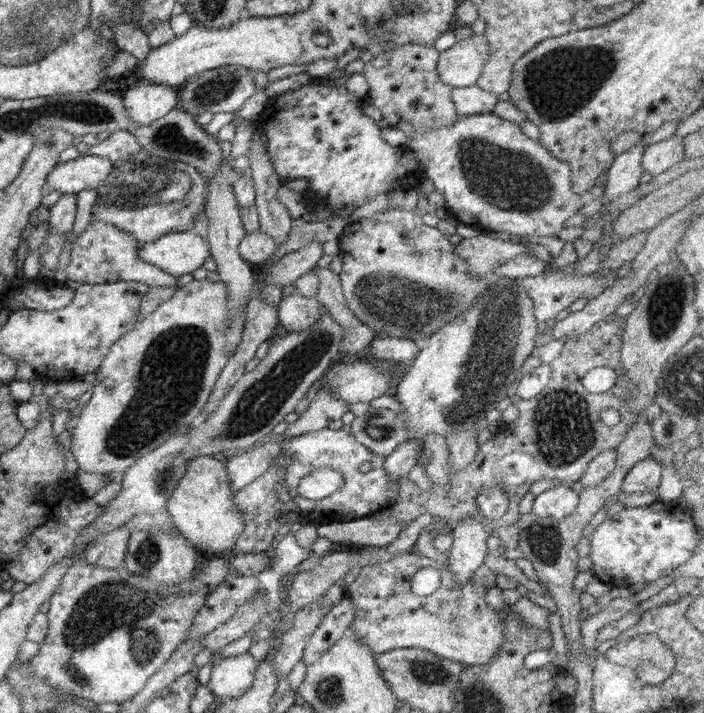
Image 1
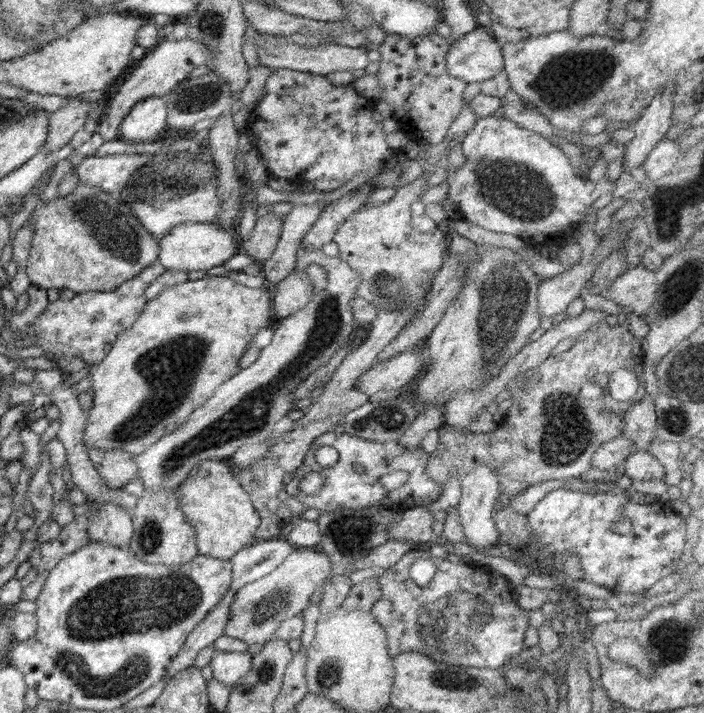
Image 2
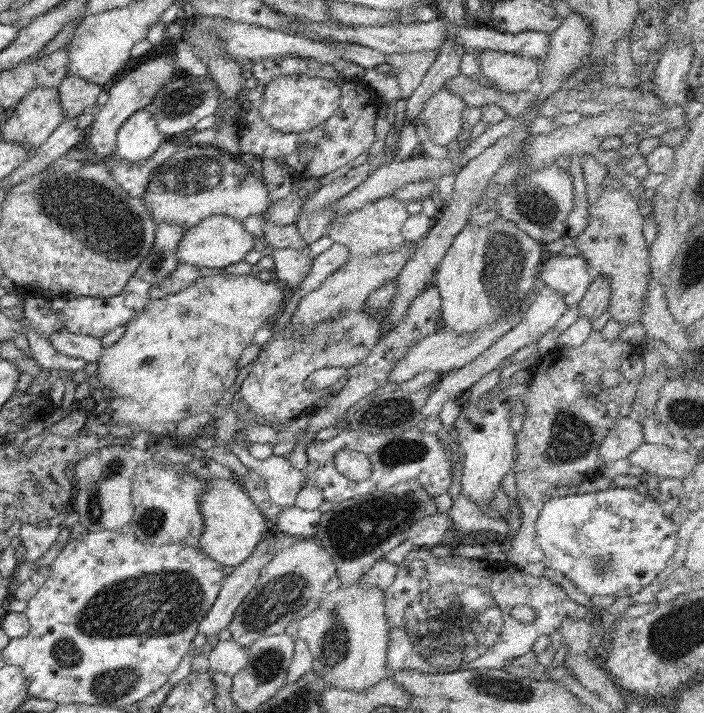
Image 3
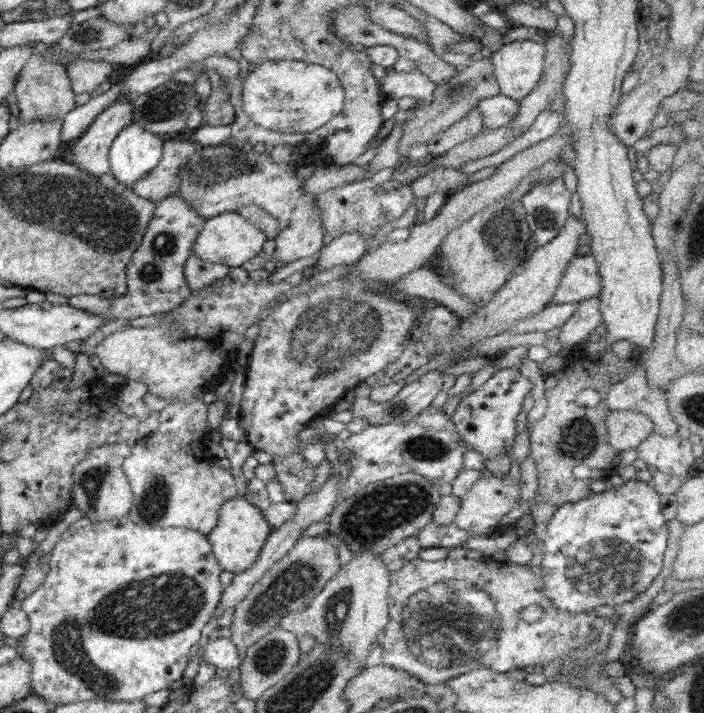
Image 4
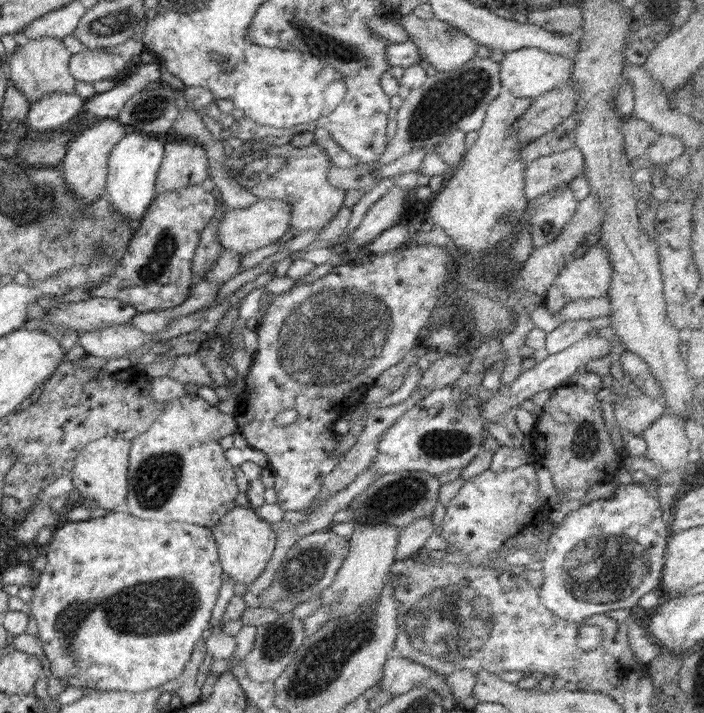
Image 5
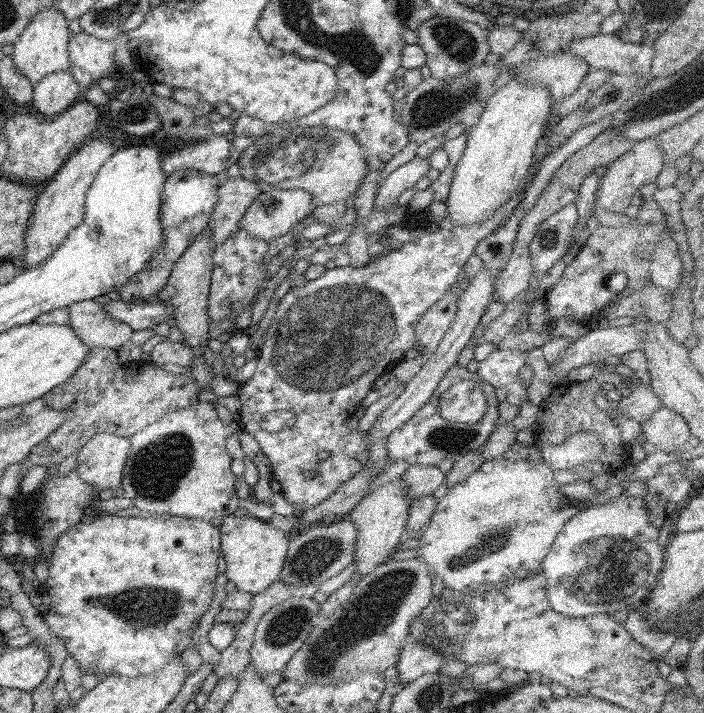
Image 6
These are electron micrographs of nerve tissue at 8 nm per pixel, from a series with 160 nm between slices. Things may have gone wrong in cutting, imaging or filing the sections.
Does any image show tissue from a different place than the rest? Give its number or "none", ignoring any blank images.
none

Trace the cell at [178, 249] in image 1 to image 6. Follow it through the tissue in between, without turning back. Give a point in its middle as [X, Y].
[275, 212]

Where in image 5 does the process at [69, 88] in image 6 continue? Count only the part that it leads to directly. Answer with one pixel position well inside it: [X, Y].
[52, 112]

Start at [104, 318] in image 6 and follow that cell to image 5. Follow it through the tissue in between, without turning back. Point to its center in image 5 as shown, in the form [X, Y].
[110, 344]

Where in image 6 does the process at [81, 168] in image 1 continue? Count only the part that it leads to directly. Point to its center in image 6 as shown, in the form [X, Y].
[209, 156]

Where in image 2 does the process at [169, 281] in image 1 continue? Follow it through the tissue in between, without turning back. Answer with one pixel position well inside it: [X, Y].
[91, 241]

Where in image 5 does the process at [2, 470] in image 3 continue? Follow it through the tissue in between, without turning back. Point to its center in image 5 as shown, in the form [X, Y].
[78, 406]

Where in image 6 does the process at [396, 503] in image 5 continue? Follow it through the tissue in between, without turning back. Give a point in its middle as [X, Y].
[421, 481]

